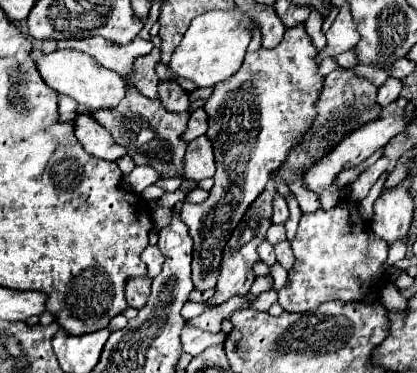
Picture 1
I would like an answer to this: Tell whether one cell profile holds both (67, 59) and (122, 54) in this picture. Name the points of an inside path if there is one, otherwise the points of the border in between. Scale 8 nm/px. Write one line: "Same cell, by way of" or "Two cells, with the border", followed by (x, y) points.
Two cells, with the border (57, 50), (74, 49), (86, 53), (99, 65), (116, 71), (124, 78)

